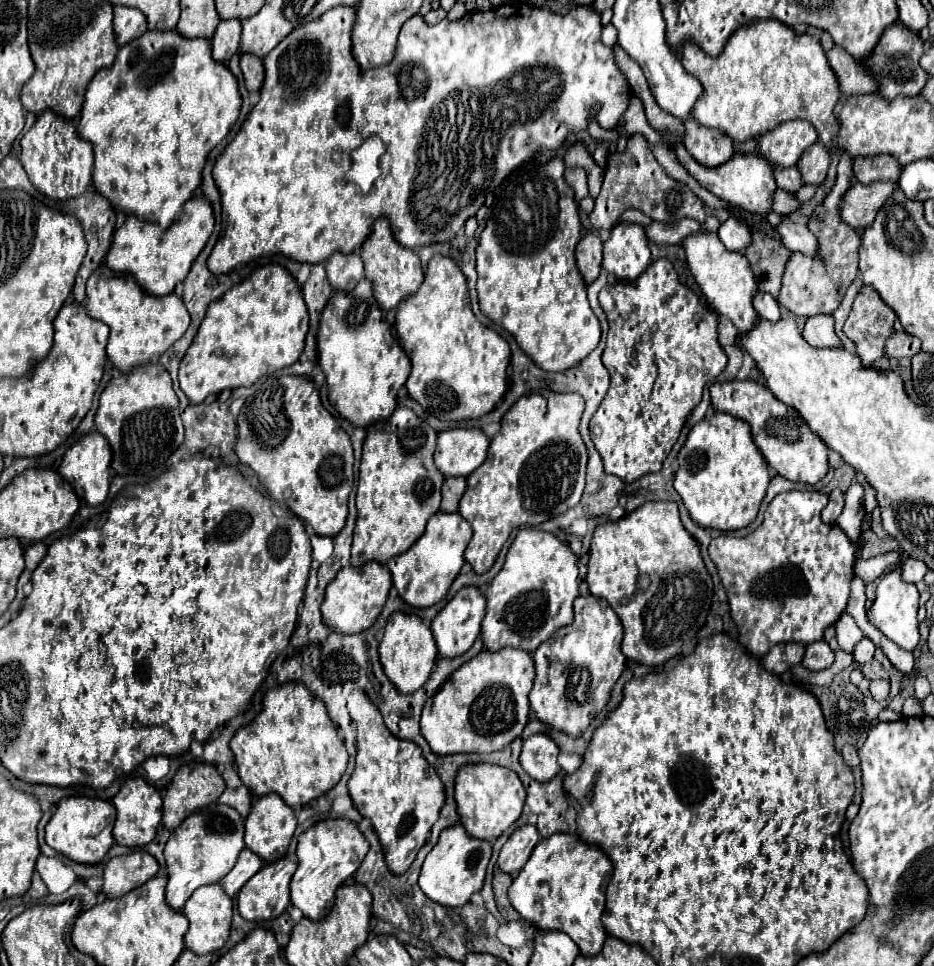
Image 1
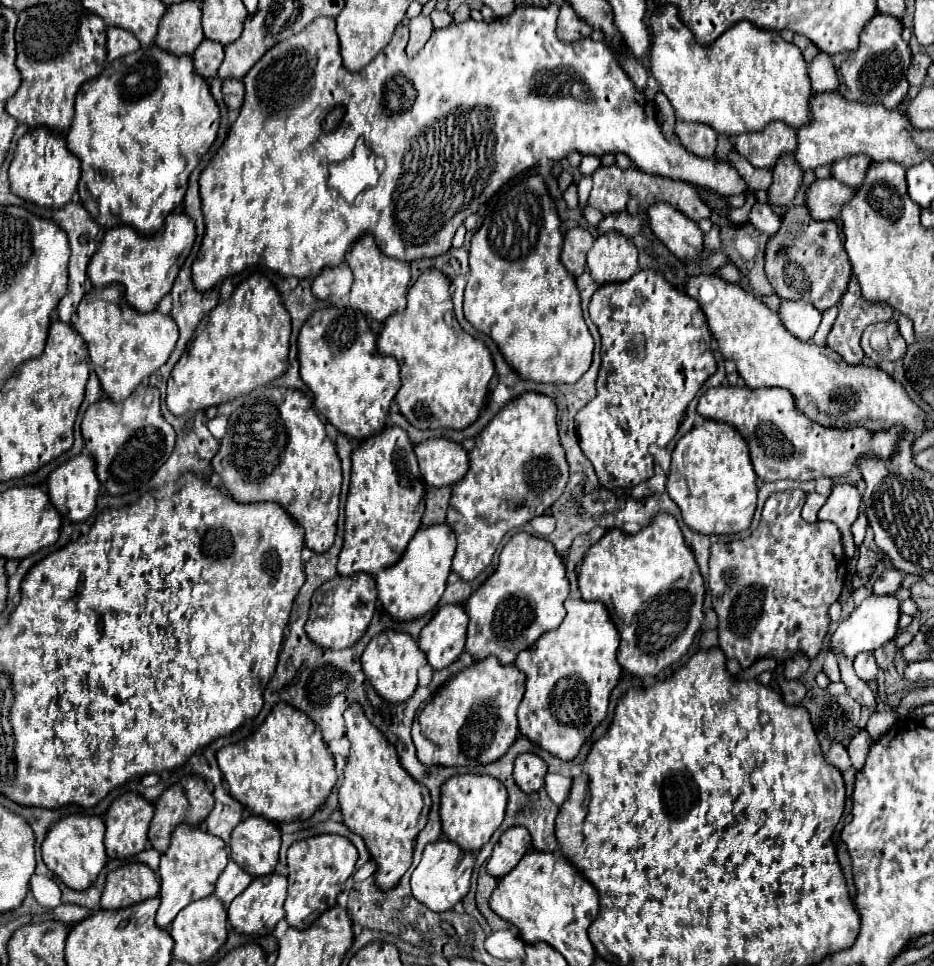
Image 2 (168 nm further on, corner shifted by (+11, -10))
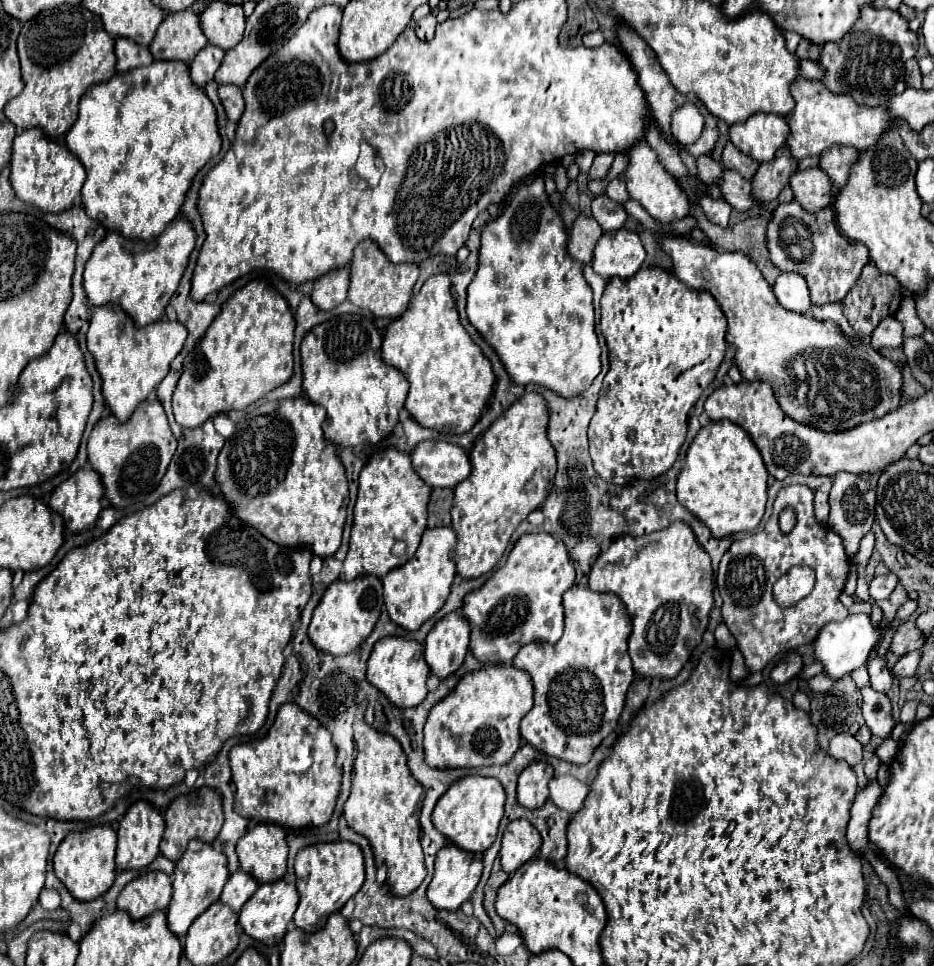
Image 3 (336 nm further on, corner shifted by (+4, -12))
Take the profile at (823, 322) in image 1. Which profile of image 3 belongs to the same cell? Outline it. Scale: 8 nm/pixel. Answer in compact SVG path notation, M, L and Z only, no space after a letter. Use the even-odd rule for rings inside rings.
M781 273L773 285L777 301L793 313L811 313L811 295L807 283L797 273Z

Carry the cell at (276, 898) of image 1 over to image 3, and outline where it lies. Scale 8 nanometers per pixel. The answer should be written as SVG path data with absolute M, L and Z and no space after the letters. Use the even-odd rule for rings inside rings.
M283 879L273 881L273 883L263 883L255 891L255 897L251 897L251 901L247 901L247 905L243 905L243 909L239 911L239 927L249 937L253 937L265 945L277 945L277 943L281 943L281 939L287 933L287 927L293 919L297 903L299 903L299 893L293 883L287 883Z

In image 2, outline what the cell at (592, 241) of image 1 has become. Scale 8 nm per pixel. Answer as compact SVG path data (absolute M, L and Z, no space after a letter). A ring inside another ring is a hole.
M574 227L564 237L564 249L562 249L562 263L572 275L582 275L586 269L586 255L594 243L594 237L584 227Z

